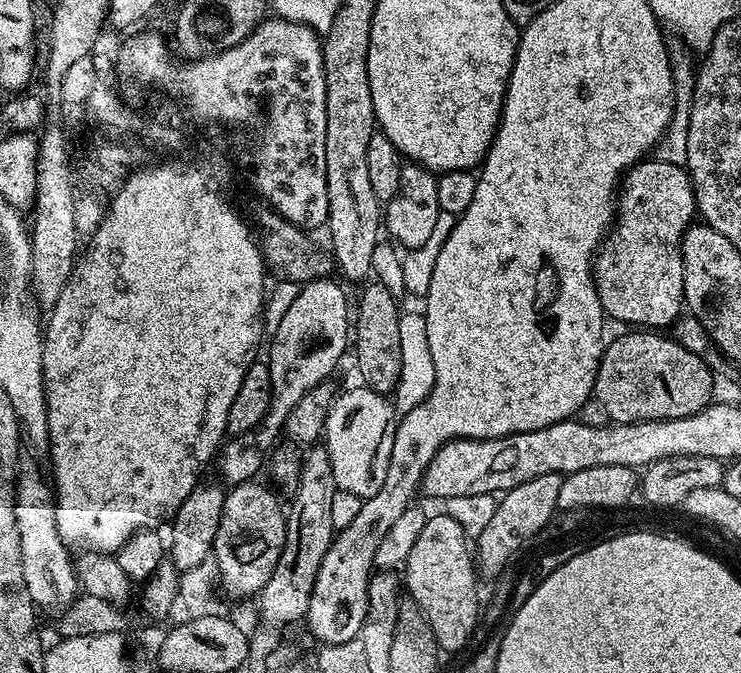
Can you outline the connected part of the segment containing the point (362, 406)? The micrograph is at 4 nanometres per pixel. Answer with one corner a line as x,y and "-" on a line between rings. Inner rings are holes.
367,386
352,388
349,392
341,391
332,402
332,408
324,419
323,447
328,449
330,466
334,470
334,482
337,489
350,494
358,494
360,499
369,500
378,490
382,490
382,482
386,482
386,470
390,467
390,454
394,450
394,434
398,423
398,412
393,401
387,395
378,393

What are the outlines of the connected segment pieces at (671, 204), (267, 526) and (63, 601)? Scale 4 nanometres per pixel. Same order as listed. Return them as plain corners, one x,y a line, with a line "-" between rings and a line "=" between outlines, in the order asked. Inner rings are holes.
646,158
628,169
618,196
618,215
614,227
594,260
596,288
600,291
605,313
611,319
613,316
628,324
624,326
639,326
644,330
668,330
681,319
685,307
682,242
685,230
694,223
697,216
696,190
685,165
671,164
659,158
=
261,482
238,484
227,489
222,506
222,522
214,538
219,583
240,596
259,593
266,586
284,549
288,522
280,500
=
21,459
16,477
16,525
18,536
22,538
22,574
26,577
26,590
30,590
30,598
37,609
50,608
54,614
59,614
76,601
78,577
73,553
68,545
60,542
55,511
44,512
44,507
50,504
50,484
45,480
40,477
34,461

